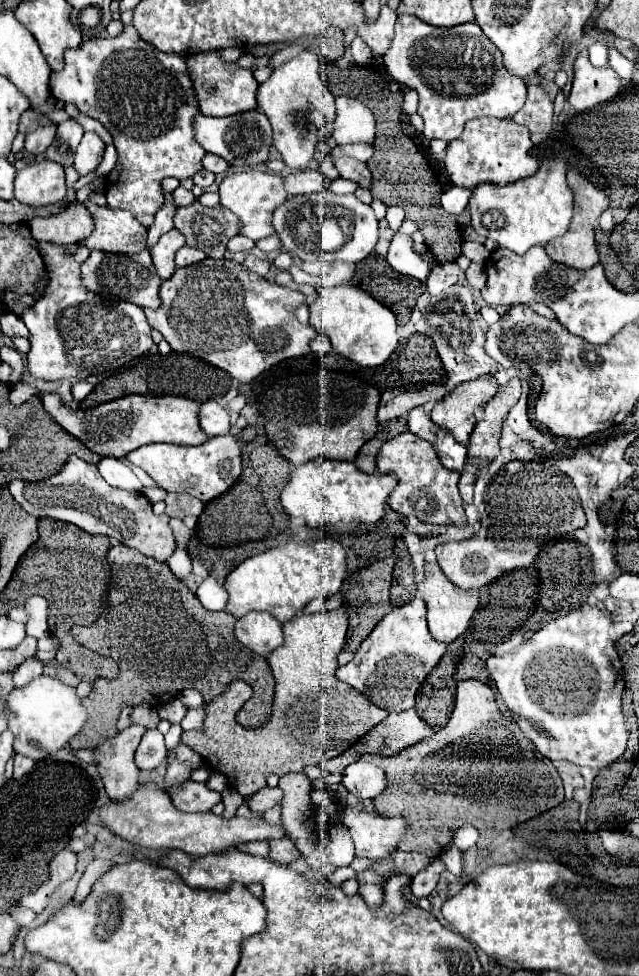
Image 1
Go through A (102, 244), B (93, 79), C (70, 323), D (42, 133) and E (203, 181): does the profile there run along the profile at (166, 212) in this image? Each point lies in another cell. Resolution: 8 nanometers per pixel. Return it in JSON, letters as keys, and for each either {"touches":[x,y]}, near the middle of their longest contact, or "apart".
{"A":{"touches":[146,238]},"B":{"touches":[156,213]},"C":"apart","D":"apart","E":"apart"}

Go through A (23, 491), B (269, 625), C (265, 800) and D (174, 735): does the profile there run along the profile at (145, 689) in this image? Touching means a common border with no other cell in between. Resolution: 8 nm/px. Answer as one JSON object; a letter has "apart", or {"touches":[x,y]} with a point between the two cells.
{"A":{"touches":[142,553]},"B":{"touches":[243,645]},"C":"apart","D":"apart"}

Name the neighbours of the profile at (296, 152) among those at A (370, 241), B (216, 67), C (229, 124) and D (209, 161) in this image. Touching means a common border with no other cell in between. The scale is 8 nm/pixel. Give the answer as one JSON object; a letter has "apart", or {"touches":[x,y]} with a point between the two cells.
{"A":"apart","B":{"touches":[256,96]},"C":{"touches":[270,123]},"D":"apart"}

